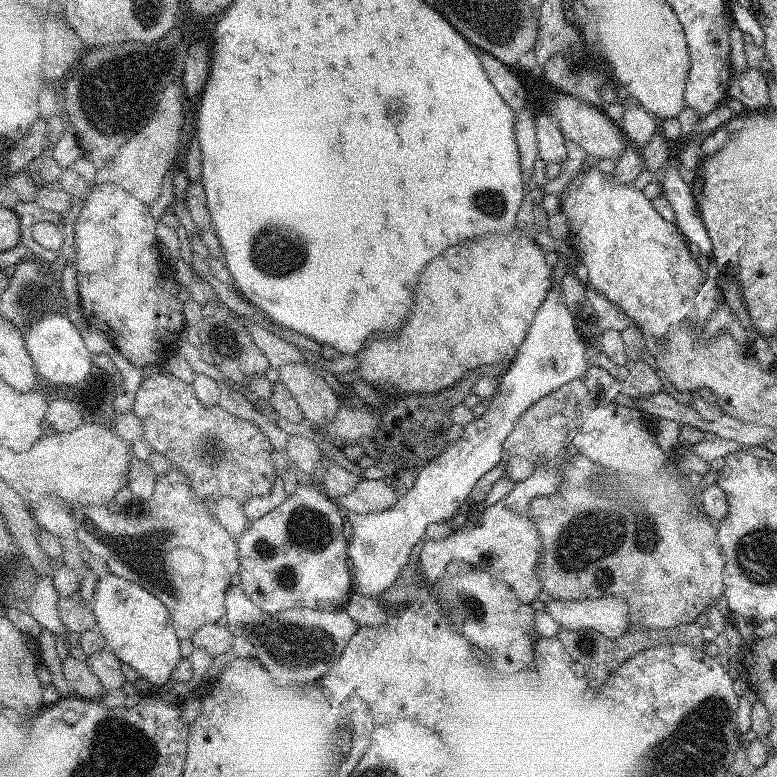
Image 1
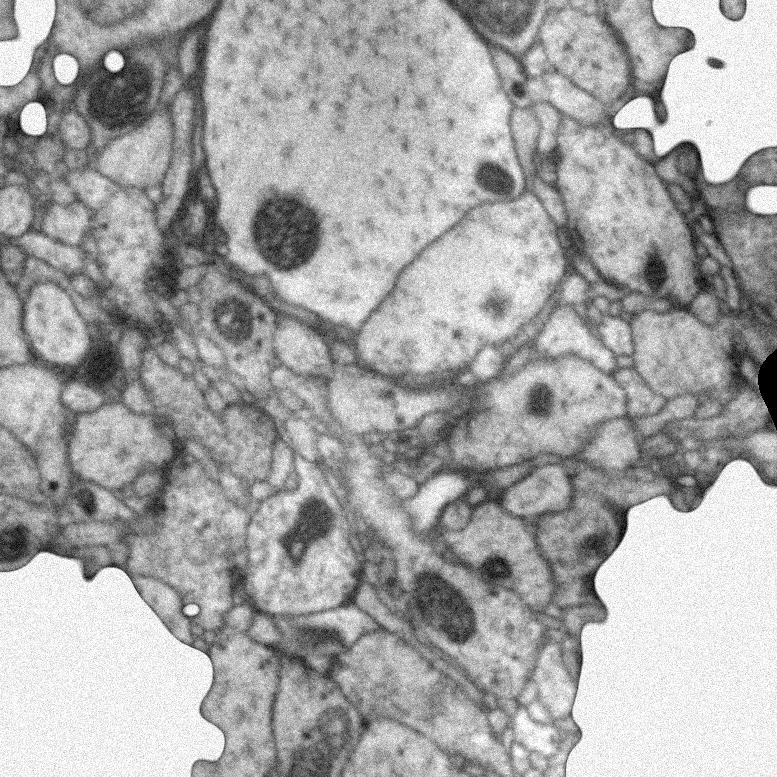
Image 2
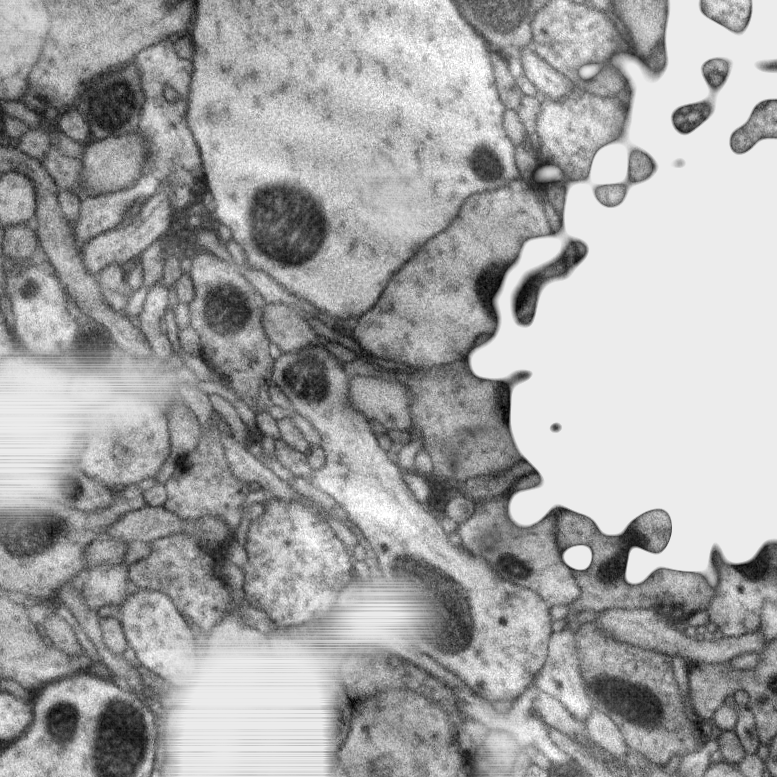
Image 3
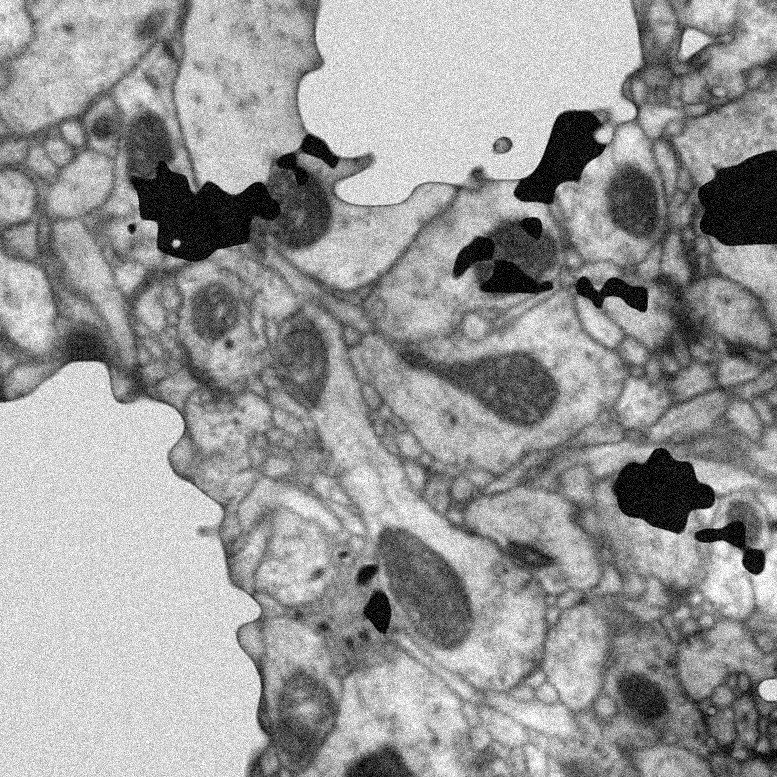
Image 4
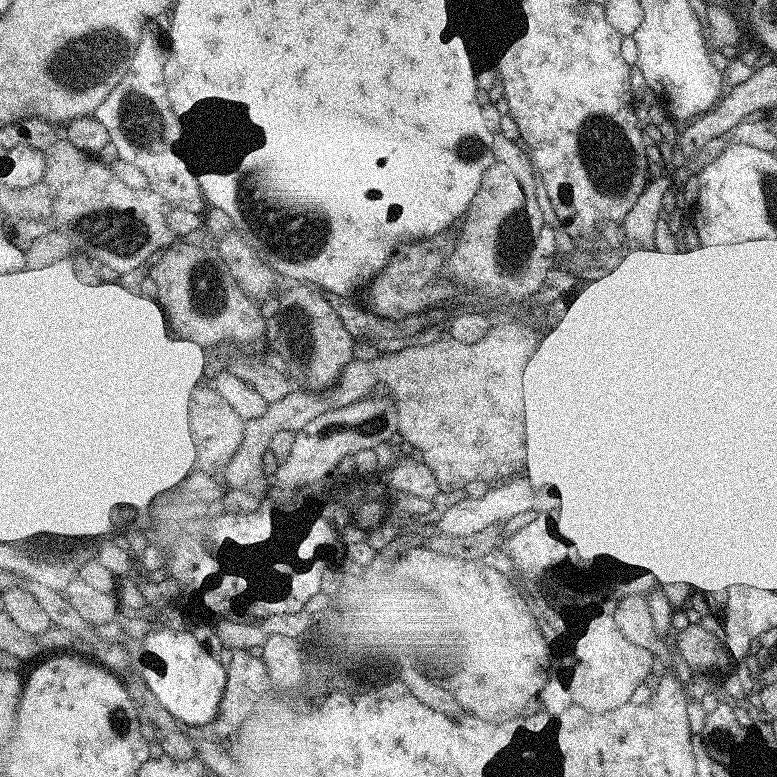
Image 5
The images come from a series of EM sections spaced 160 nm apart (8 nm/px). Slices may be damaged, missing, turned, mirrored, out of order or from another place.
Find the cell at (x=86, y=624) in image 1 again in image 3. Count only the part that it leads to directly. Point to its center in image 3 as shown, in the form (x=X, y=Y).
(x=107, y=586)

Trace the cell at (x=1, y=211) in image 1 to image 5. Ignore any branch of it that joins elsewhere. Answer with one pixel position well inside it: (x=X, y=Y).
(x=24, y=167)

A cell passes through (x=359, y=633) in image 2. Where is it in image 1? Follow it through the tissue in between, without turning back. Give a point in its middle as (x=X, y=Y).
(x=298, y=646)

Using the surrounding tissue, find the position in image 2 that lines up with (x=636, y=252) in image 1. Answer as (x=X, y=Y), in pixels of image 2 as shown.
(x=645, y=241)

